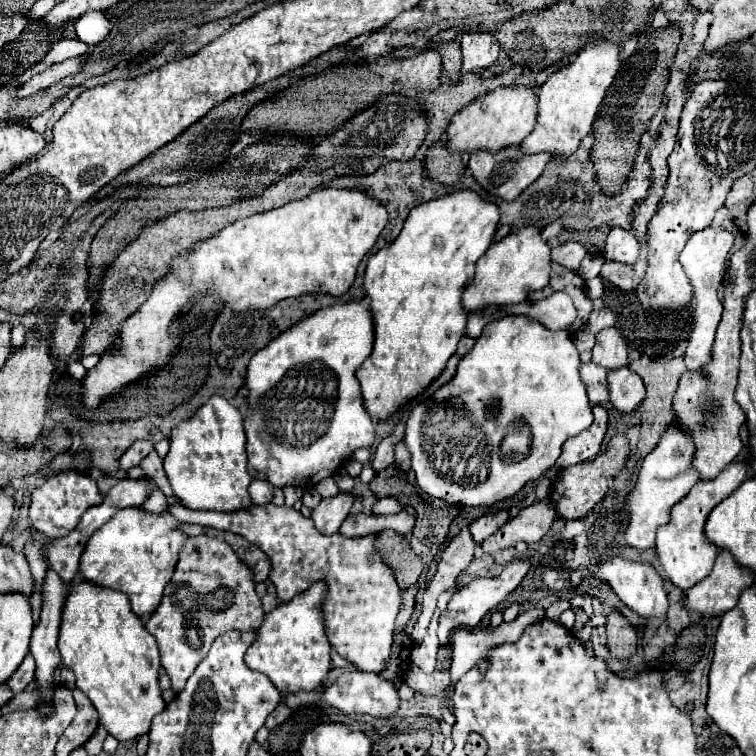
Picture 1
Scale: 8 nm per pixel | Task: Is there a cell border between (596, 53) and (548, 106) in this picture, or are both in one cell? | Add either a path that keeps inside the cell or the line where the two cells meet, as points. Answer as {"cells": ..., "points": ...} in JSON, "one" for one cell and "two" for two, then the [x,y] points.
{"cells":"one","points":[[549,106]]}

